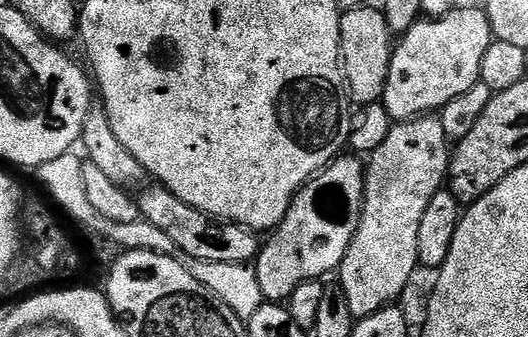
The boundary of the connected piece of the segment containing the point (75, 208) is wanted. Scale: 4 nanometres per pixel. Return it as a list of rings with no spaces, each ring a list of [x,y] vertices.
[[[70,151],[64,153],[59,159],[55,159],[51,163],[43,163],[39,166],[39,174],[41,173],[41,181],[45,184],[47,192],[53,196],[53,201],[70,217],[73,221],[78,221],[81,225],[86,225],[89,229],[94,229],[95,234],[102,238],[109,238],[115,243],[121,245],[122,250],[142,249],[143,251],[151,251],[159,255],[167,255],[168,257],[176,257],[178,263],[184,267],[204,289],[209,290],[210,294],[226,309],[230,309],[235,316],[242,319],[254,317],[259,311],[259,307],[263,303],[261,296],[261,288],[259,287],[259,279],[257,278],[256,268],[252,264],[236,265],[235,263],[207,263],[199,259],[191,259],[187,254],[179,252],[175,247],[175,243],[171,243],[171,238],[163,235],[163,231],[159,231],[159,227],[155,227],[151,222],[139,219],[135,223],[123,223],[116,225],[113,221],[108,221],[103,215],[99,215],[99,211],[95,211],[95,207],[91,207],[91,203],[87,203],[87,199],[83,195],[83,183],[81,182],[82,158],[76,157],[76,152]]]

